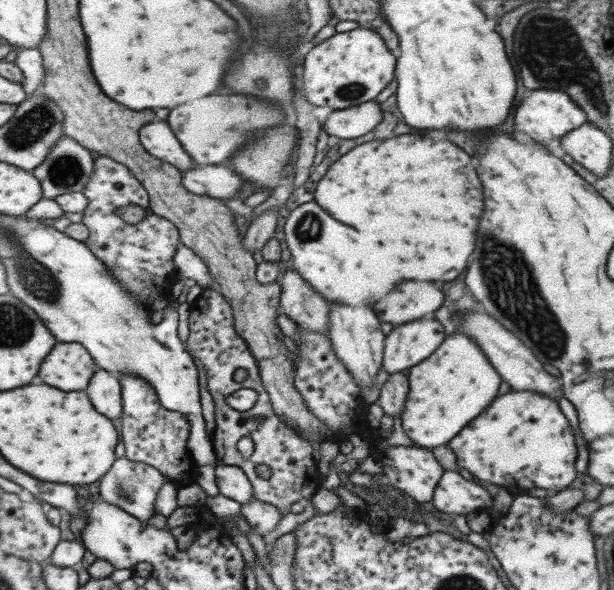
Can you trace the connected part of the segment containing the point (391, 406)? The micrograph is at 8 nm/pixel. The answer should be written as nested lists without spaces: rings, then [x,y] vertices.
[[[400,372],[390,374],[388,381],[382,385],[376,402],[388,416],[400,418],[408,400],[408,390],[410,387],[406,376]]]

